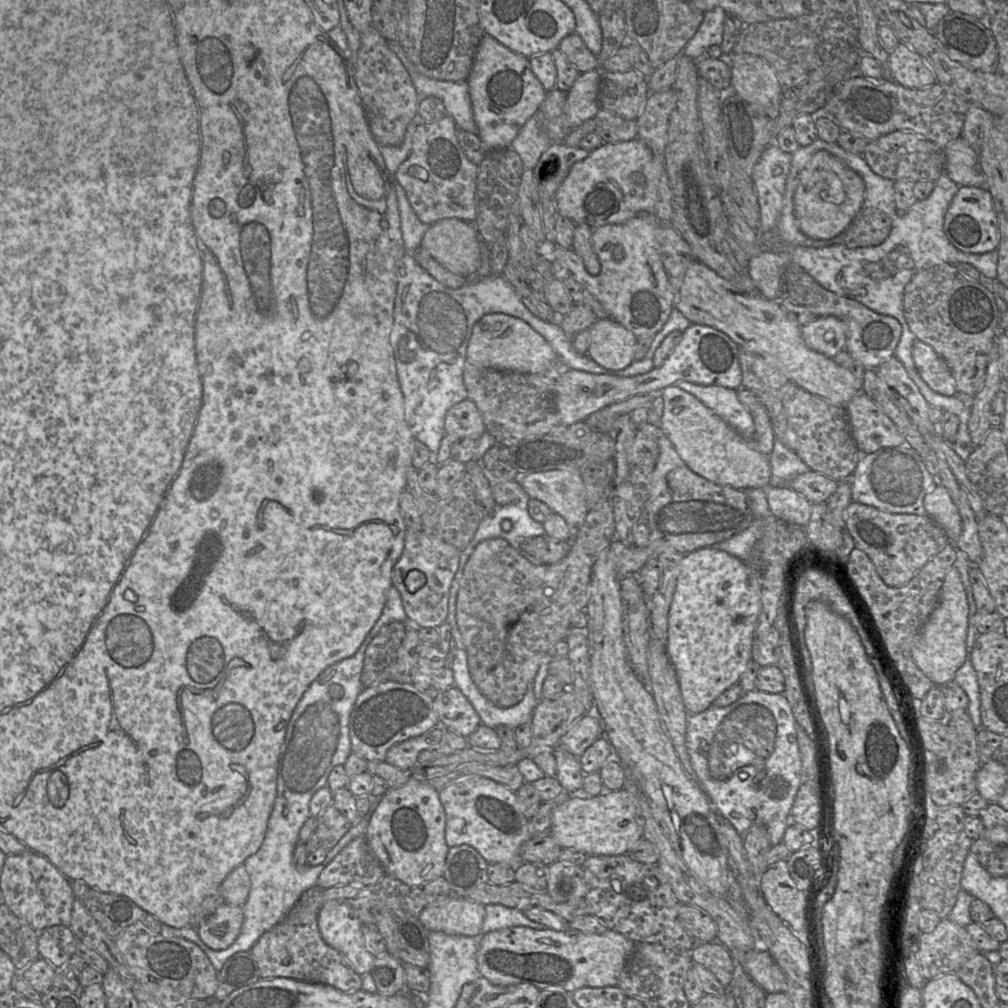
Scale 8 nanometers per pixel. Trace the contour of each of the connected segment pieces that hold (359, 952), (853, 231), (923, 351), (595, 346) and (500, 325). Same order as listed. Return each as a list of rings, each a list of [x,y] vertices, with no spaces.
[[[327,901],[318,912],[317,924],[323,940],[339,951],[357,974],[372,973],[375,957],[365,947],[362,922],[352,906]]]
[[[874,208],[863,209],[844,232],[842,244],[850,249],[878,246],[886,240],[891,228],[887,214]]]
[[[915,340],[912,358],[921,378],[935,392],[956,396],[956,381],[945,360],[928,344]]]
[[[597,319],[589,328],[587,355],[600,366],[619,371],[635,361],[637,339],[614,319]]]
[[[503,313],[484,315],[473,327],[466,363],[519,373],[547,370],[559,357],[546,339],[522,319]]]

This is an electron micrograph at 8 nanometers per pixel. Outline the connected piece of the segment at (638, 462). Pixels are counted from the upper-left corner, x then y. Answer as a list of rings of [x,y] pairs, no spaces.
[[[649,422],[637,425],[627,462],[629,472],[625,481],[631,482],[643,501],[643,520],[649,528],[649,542],[645,547],[637,547],[631,543],[614,539],[609,546],[610,559],[619,578],[637,574],[650,557],[657,559],[661,570],[659,586],[652,596],[645,595],[645,603],[649,610],[650,636],[652,635],[665,642],[669,609],[682,559],[693,551],[712,547],[716,543],[725,541],[744,531],[752,522],[752,513],[746,491],[715,484],[694,473],[679,457],[672,443],[659,426],[654,426]]]

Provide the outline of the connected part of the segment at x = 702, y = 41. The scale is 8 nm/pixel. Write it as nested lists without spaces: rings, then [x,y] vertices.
[[[714,7],[704,12],[701,25],[683,49],[682,55],[698,59],[709,57],[706,50],[712,46],[720,46],[723,38],[723,24],[728,12],[722,7]]]

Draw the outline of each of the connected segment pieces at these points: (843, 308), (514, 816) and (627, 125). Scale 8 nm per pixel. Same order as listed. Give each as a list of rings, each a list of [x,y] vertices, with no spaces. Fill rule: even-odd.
[[[789,262],[785,267],[784,287],[785,295],[787,294],[796,304],[806,307],[817,316],[834,316],[846,324],[846,350],[865,369],[876,370],[882,363],[894,357],[902,333],[902,326],[895,318],[878,314],[855,300],[823,288],[793,262]]]
[[[476,775],[460,777],[438,792],[446,815],[445,840],[449,847],[469,845],[487,862],[504,863],[515,870],[525,861],[519,856],[520,846],[530,839],[529,820],[520,808],[518,798],[512,790],[491,779]]]
[[[600,109],[595,120],[594,133],[606,143],[618,143],[637,138],[636,120],[626,119],[615,112]]]

